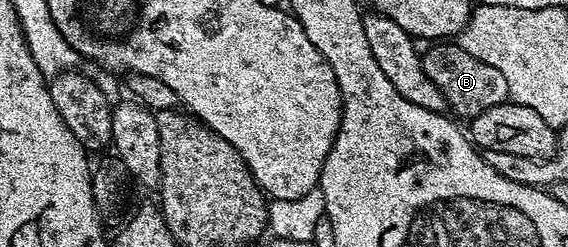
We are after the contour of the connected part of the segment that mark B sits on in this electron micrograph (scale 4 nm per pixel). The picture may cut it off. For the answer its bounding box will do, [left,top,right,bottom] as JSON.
[421,42,510,118]

